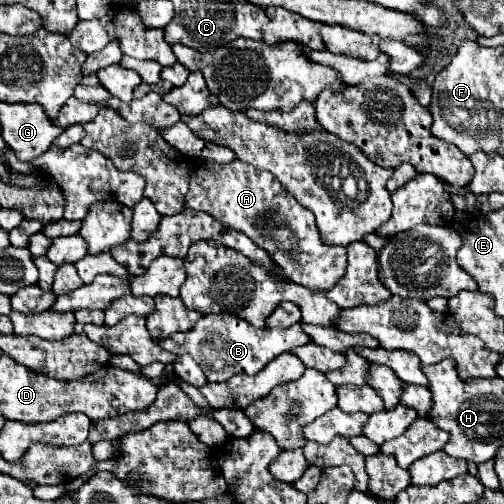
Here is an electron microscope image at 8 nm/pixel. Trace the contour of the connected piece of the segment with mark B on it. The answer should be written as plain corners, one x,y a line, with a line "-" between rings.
221,313
221,317
209,317
205,315
199,319
195,329
189,333
173,333
173,337
167,337
165,341
159,341
159,345
171,353
189,353
203,369
209,383
221,383
233,377
235,373
255,375
259,373
273,357
293,351
299,345
307,345
311,337
303,331
301,323
291,325
289,329
255,329
247,321
241,321
239,317
229,317

